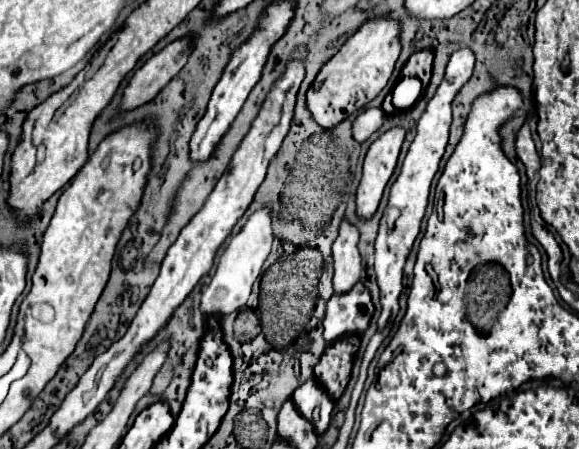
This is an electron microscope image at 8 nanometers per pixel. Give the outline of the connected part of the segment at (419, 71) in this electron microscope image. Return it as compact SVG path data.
M429 49L417 51L405 63L403 77L419 77L423 87L427 87L429 79L431 79L431 63L433 63L433 51L429 51Z

